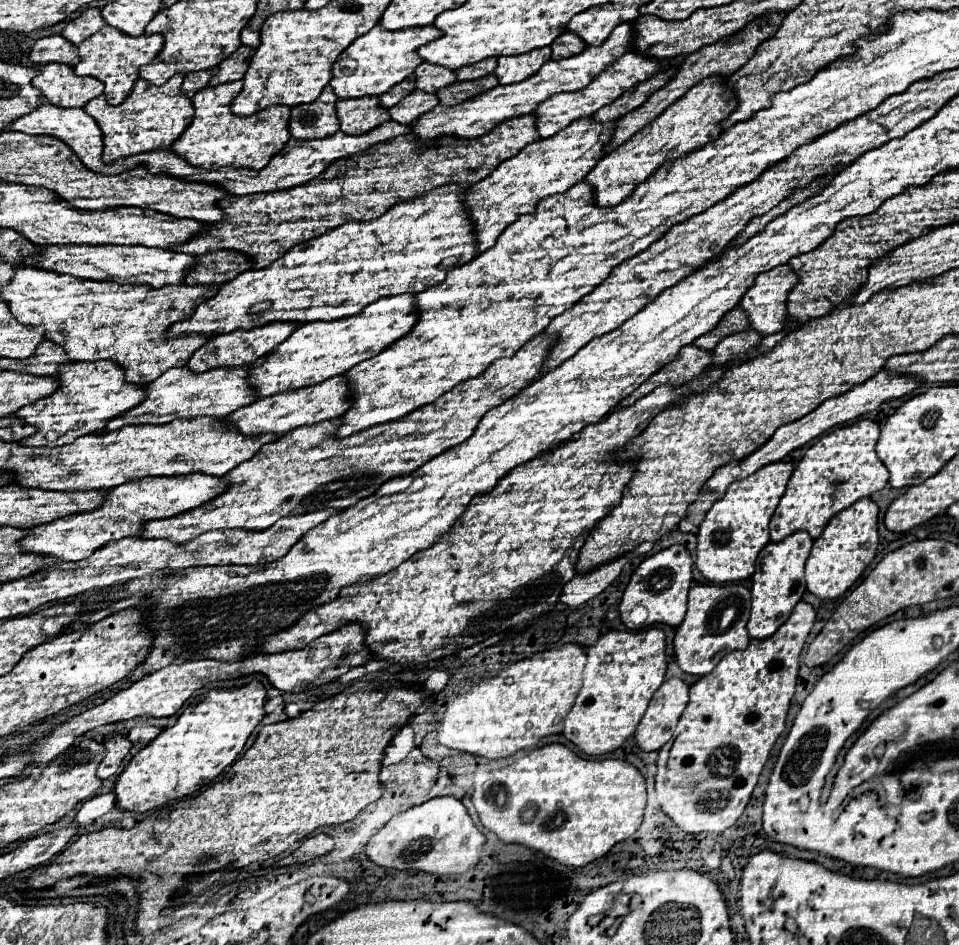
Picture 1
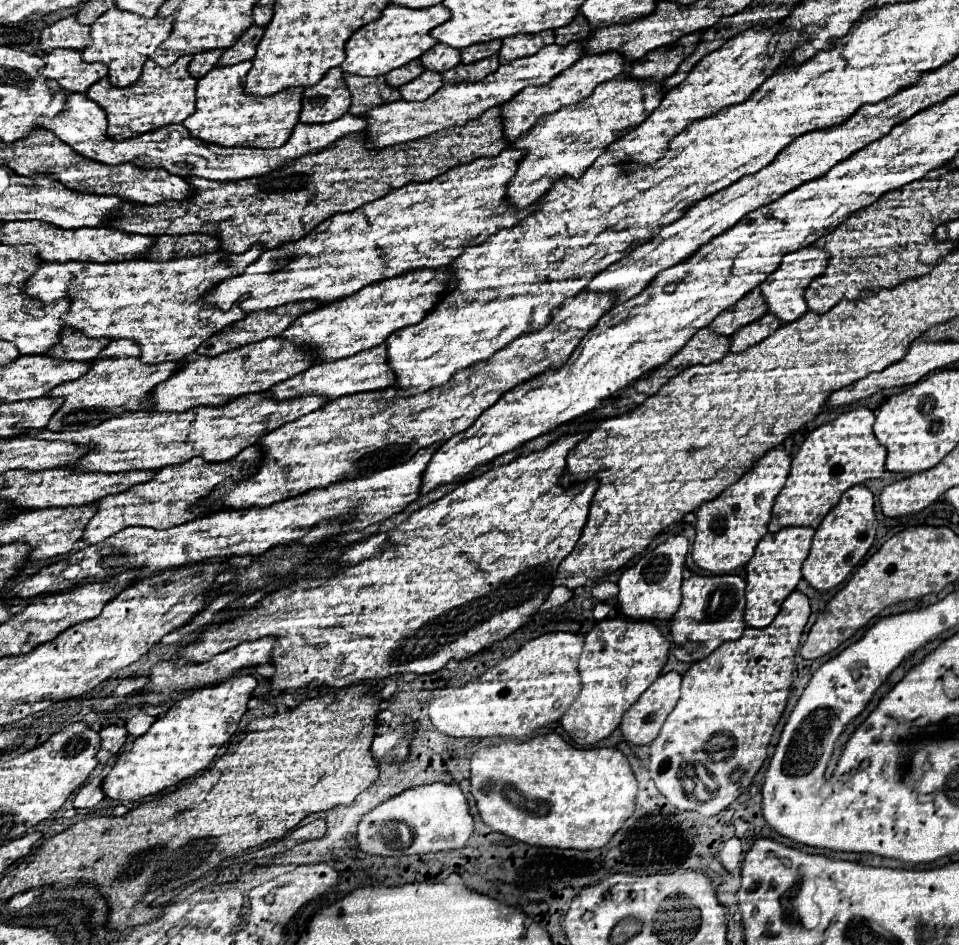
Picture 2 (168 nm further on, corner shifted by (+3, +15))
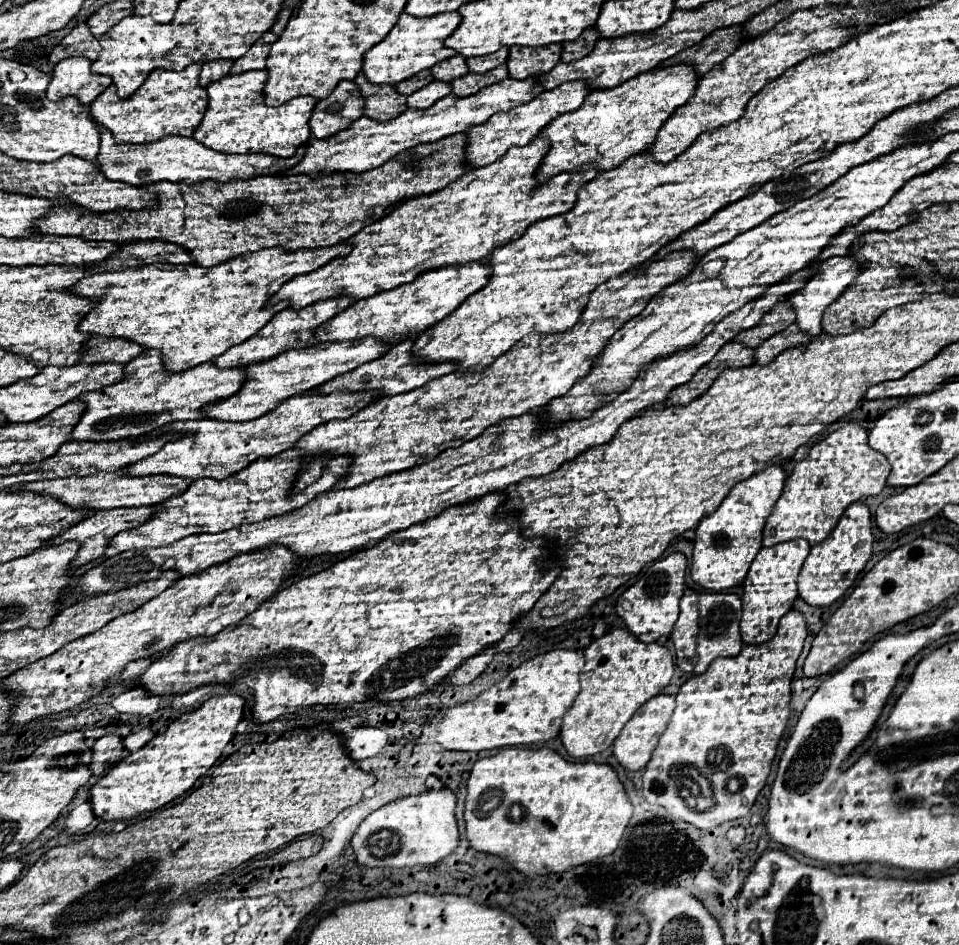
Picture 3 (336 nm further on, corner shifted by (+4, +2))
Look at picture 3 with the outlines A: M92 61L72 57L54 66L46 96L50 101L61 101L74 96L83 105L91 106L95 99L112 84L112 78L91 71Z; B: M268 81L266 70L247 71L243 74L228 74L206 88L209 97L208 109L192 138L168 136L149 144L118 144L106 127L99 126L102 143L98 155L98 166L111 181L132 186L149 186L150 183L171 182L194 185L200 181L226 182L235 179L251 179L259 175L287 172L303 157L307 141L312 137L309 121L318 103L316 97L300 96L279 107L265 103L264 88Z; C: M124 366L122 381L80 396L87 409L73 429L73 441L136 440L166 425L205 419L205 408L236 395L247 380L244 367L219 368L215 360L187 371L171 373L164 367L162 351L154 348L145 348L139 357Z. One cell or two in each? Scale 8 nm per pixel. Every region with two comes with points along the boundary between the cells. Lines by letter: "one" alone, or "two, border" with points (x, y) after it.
A: one
B: two, border (192, 138), (222, 152), (265, 153), (283, 158), (291, 156), (303, 144), (305, 145)
C: one

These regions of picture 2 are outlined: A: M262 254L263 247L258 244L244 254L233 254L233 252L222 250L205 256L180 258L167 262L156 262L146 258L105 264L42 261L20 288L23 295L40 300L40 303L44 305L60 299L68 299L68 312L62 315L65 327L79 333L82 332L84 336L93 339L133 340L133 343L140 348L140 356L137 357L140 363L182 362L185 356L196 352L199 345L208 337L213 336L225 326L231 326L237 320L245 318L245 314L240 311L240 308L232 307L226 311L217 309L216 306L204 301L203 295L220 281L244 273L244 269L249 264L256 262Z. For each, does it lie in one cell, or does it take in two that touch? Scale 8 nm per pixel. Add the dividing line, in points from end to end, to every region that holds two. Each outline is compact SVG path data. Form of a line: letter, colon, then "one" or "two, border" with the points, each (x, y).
A: one

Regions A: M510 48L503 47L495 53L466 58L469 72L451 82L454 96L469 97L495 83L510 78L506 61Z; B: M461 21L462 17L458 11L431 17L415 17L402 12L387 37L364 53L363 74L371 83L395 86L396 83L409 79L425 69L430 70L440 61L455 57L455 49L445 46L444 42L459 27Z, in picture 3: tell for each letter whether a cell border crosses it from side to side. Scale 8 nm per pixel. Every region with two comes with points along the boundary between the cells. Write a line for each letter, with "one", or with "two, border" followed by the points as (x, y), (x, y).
A: two, border (505, 64), (499, 64), (485, 72), (470, 73)
B: one

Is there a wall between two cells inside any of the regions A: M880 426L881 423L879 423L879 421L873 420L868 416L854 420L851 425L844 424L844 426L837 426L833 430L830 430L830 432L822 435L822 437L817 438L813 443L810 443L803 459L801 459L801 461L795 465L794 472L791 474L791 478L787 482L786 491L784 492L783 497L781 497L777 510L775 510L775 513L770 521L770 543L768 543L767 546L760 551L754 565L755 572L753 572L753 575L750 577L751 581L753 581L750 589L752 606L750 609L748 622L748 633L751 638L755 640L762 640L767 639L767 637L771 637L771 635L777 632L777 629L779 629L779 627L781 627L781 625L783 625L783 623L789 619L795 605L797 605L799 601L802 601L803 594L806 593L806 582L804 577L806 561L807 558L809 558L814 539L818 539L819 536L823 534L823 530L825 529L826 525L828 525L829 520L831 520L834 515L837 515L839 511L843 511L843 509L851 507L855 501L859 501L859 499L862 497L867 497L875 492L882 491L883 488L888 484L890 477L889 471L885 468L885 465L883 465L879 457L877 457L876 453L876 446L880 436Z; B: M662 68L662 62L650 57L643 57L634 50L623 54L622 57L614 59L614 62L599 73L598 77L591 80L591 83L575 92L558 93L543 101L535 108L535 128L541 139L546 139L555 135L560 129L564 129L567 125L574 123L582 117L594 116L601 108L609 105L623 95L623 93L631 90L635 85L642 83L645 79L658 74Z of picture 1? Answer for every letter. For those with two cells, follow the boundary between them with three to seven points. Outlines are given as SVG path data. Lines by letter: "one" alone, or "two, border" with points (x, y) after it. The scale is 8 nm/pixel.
A: two, border (813, 540), (805, 531), (797, 530), (779, 542), (770, 542)
B: one

